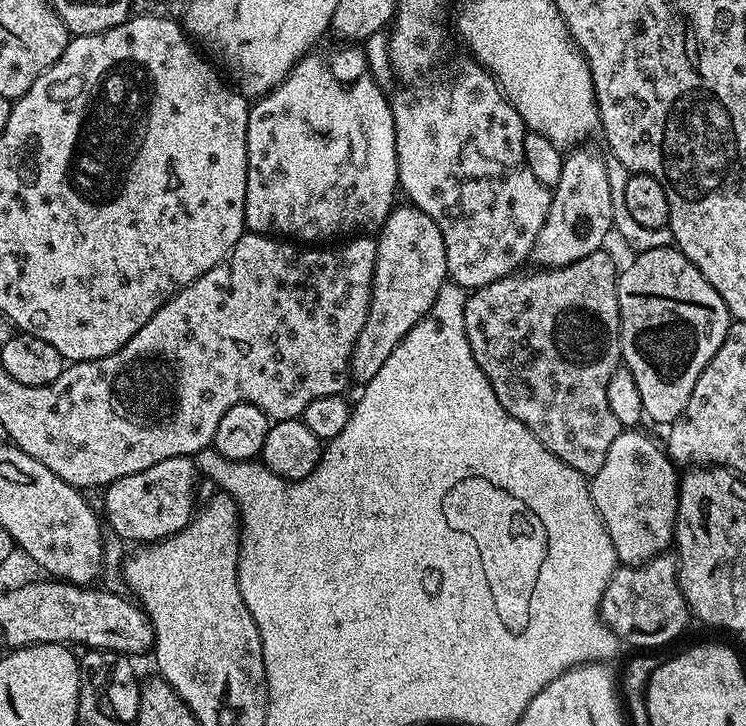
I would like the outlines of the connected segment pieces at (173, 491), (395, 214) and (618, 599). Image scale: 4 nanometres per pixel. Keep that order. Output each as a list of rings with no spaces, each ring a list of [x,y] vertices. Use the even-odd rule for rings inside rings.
[[[191,456],[166,458],[162,462],[154,462],[154,466],[146,466],[146,470],[126,474],[126,478],[118,478],[103,489],[103,519],[106,524],[108,519],[113,534],[124,540],[140,540],[136,542],[144,546],[164,540],[192,523],[197,507],[196,478],[197,461]]]
[[[411,206],[393,207],[384,227],[375,237],[376,266],[372,279],[370,310],[366,314],[366,326],[354,344],[350,376],[363,386],[382,370],[386,358],[394,354],[394,346],[418,326],[418,322],[434,306],[438,290],[449,279],[446,266],[446,246],[442,242],[442,230],[421,210]]]
[[[668,554],[655,556],[647,564],[617,567],[616,573],[610,578],[600,602],[600,619],[625,645],[633,644],[636,650],[660,650],[663,644],[676,640],[684,632],[690,621],[688,604],[684,593],[680,590],[680,577],[673,557]]]

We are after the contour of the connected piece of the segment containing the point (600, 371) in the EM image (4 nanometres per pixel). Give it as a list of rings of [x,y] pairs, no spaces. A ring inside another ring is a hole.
[[[601,250],[594,254],[586,254],[586,258],[578,258],[578,262],[570,262],[570,266],[532,271],[536,272],[530,273],[529,276],[520,276],[521,274],[503,276],[498,282],[490,282],[486,286],[475,289],[469,295],[466,302],[466,338],[470,342],[474,362],[478,362],[482,374],[486,374],[494,394],[498,394],[498,402],[502,402],[505,410],[514,418],[518,418],[518,422],[522,422],[522,426],[526,426],[526,430],[530,430],[530,434],[534,434],[534,438],[538,438],[538,442],[542,442],[542,446],[546,446],[546,450],[550,450],[550,454],[562,458],[562,462],[566,462],[566,466],[574,466],[574,470],[581,472],[585,478],[590,478],[594,474],[598,474],[602,462],[606,462],[606,450],[610,450],[614,438],[618,438],[618,434],[622,430],[618,418],[614,418],[614,413],[610,411],[610,402],[606,402],[606,382],[610,382],[610,374],[614,374],[614,370],[622,360],[620,307],[616,293],[618,267],[616,268],[608,250]]]

